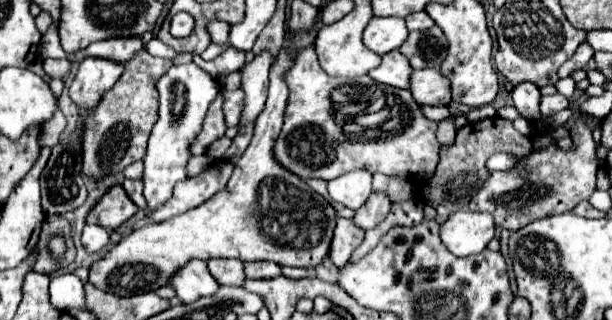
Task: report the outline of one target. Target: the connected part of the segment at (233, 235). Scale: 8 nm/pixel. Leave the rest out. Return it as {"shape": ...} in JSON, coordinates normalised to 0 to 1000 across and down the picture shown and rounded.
{"shape":[[[461,150],[454,194],[441,213],[435,338],[418,375],[415,431],[386,513],[369,594],[359,594],[317,656],[271,694],[242,700],[203,738],[167,813],[150,825],[147,888],[186,925],[222,925],[275,894],[278,869],[317,806],[389,806],[395,819],[441,813],[458,831],[513,838],[536,800],[549,706],[546,650],[484,544],[461,531],[448,494],[448,444],[461,400],[471,306],[461,238],[474,206],[474,163]]]}

